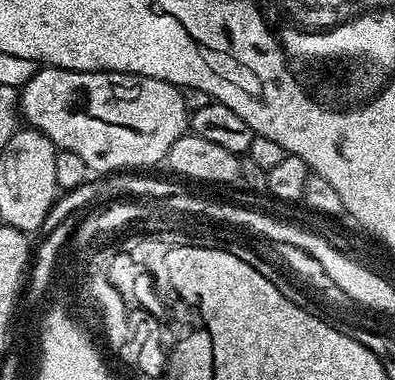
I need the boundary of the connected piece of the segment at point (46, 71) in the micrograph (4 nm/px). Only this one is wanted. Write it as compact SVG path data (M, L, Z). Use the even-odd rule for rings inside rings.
M41 66L36 69L38 72L19 88L19 112L23 117L24 123L28 127L42 132L45 137L55 147L62 152L70 152L71 154L79 154L79 158L83 158L83 162L87 162L90 173L109 172L108 174L121 174L126 170L149 170L152 164L157 164L168 157L171 146L175 146L175 142L181 136L186 135L189 128L190 111L185 108L183 102L183 94L181 89L177 88L171 82L163 82L154 76L136 76L130 72L80 72L79 70L67 70L66 68L50 68Z

